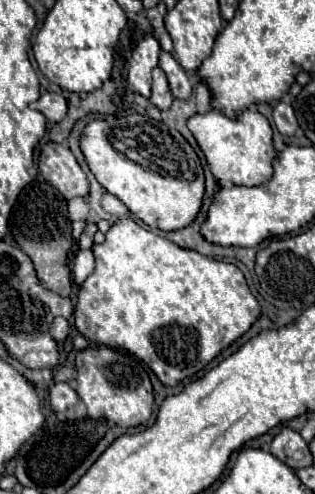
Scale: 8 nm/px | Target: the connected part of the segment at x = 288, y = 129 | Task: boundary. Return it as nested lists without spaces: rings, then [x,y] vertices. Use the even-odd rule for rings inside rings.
[[[279,102],[273,108],[273,122],[275,122],[277,130],[283,136],[293,136],[295,130],[299,128],[297,126],[297,120],[295,120],[295,114],[293,114],[293,108],[289,104],[285,104],[285,102]]]

